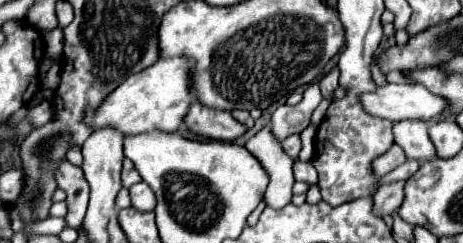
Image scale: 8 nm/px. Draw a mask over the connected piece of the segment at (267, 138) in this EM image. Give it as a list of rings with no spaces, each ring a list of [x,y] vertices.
[[[263,126],[245,148],[261,162],[261,166],[269,172],[269,186],[265,192],[265,204],[271,208],[283,208],[291,202],[291,188],[295,184],[293,178],[293,158],[283,150],[281,142],[273,136],[271,126]]]

